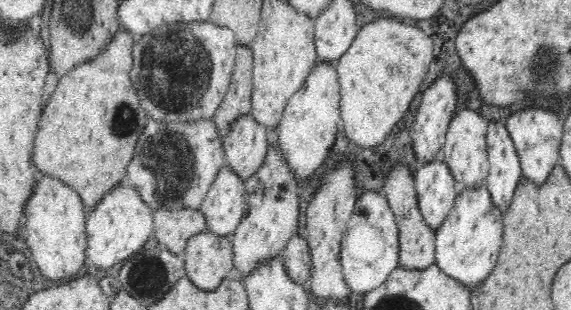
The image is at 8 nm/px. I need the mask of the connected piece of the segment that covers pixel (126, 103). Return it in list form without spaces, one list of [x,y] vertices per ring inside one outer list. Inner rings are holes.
[[[121,28],[94,60],[80,63],[64,75],[38,122],[34,165],[76,191],[86,212],[92,211],[122,179],[125,181],[136,141],[149,120],[131,80],[135,41],[133,34]]]

